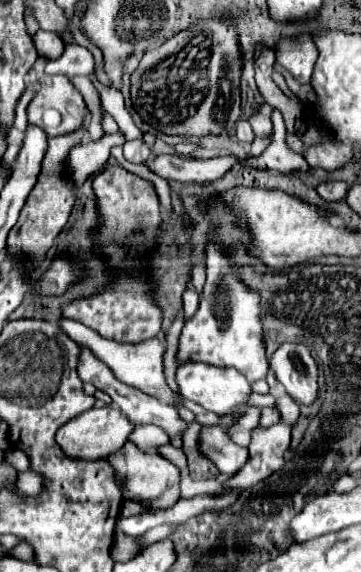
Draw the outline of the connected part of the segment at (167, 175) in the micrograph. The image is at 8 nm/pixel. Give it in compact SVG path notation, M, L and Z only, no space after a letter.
M159 155L149 161L149 169L163 179L179 183L207 185L223 179L235 165L233 155L213 159L191 159L181 155Z

